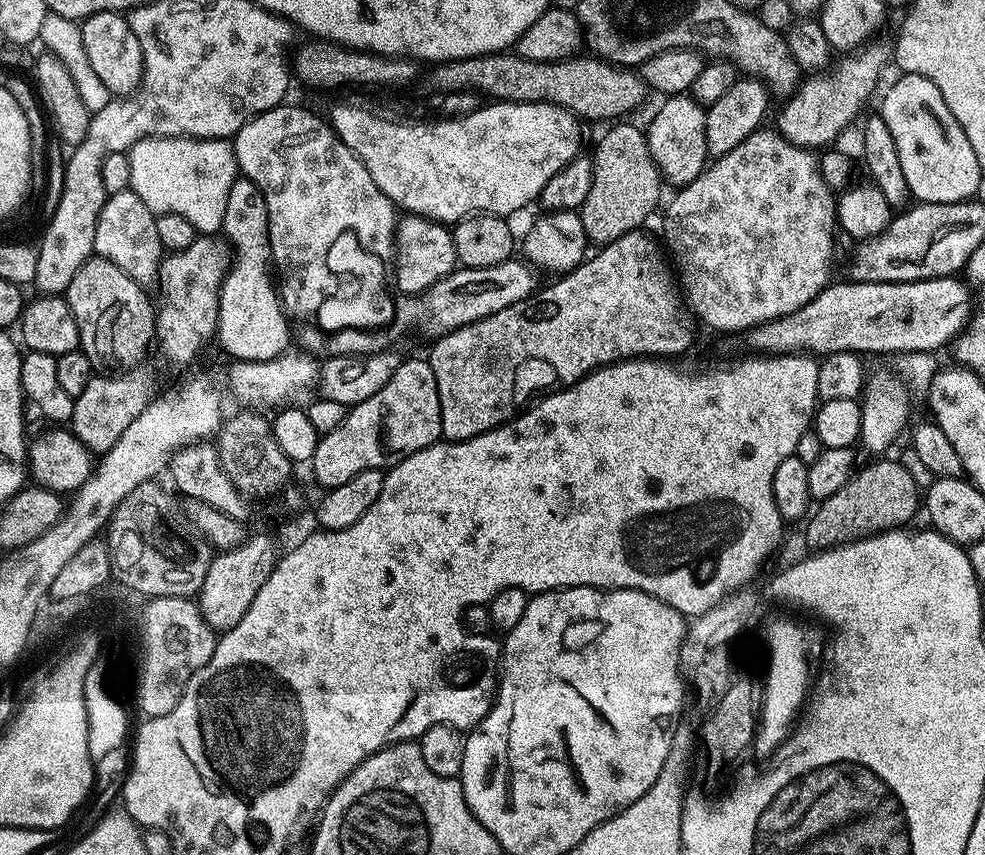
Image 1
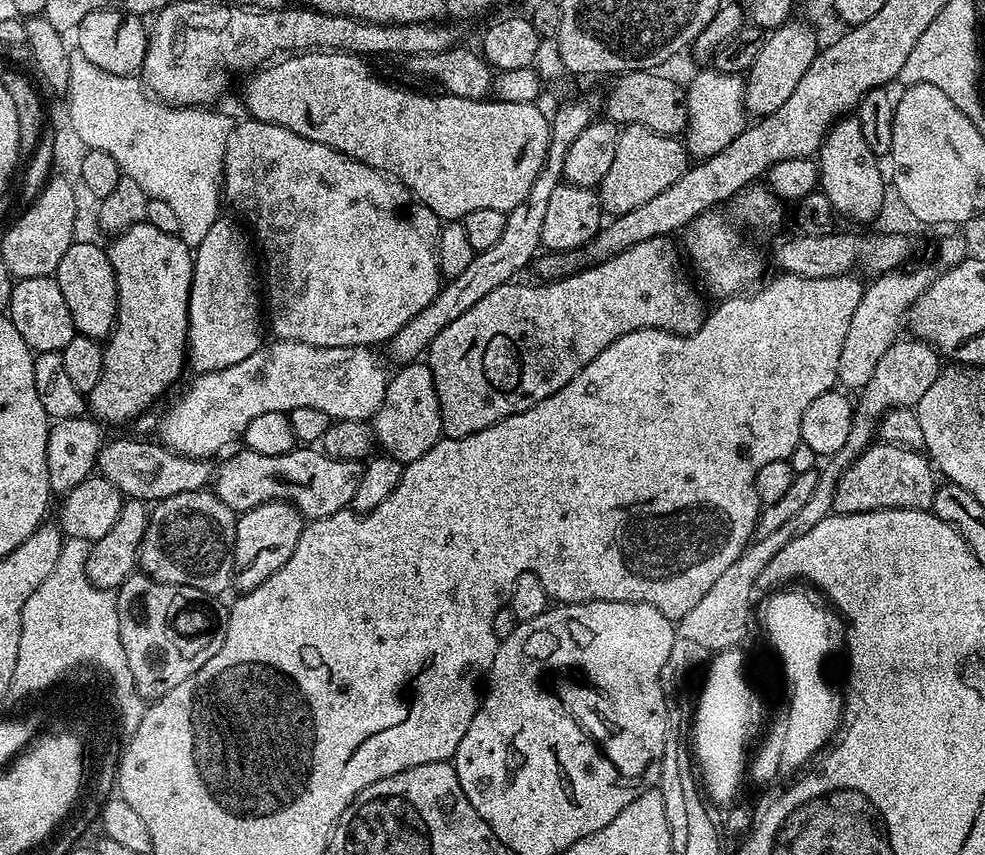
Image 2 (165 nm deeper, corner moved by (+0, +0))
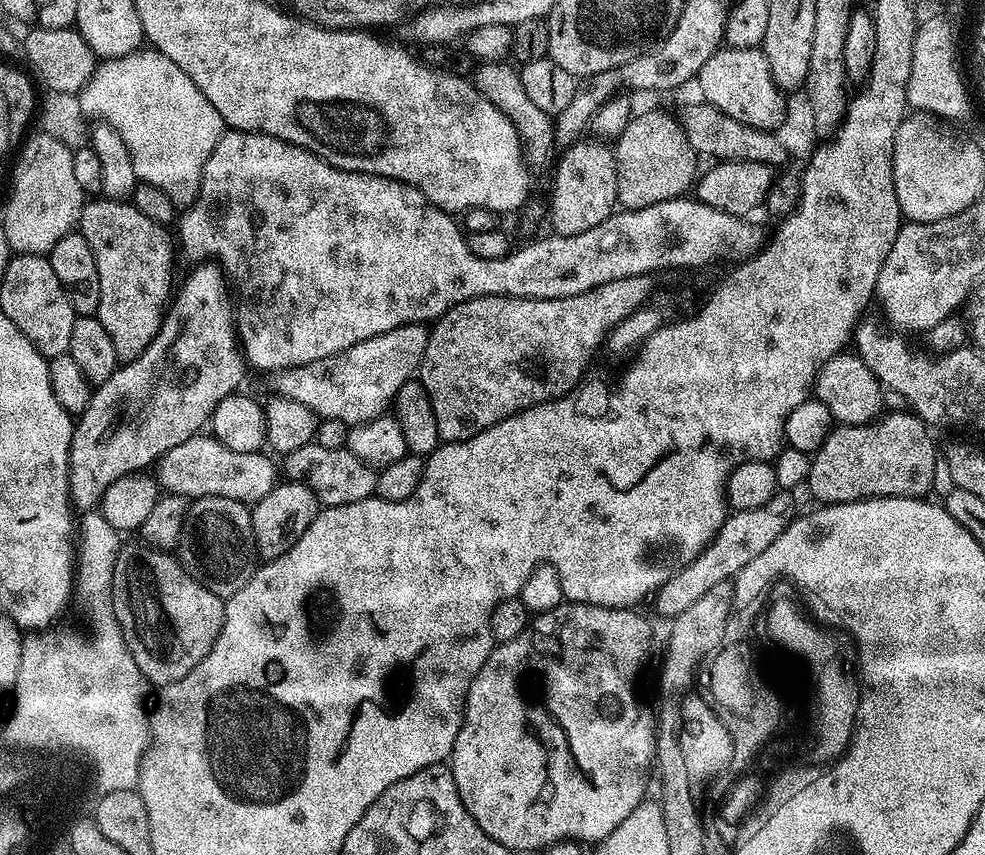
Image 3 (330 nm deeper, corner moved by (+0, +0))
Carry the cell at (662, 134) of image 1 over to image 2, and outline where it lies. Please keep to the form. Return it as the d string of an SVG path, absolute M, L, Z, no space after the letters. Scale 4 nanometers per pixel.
M711 66L705 68L686 84L688 102L688 126L682 140L689 157L707 158L718 154L746 127L746 109L744 107L744 80L734 74L719 72Z

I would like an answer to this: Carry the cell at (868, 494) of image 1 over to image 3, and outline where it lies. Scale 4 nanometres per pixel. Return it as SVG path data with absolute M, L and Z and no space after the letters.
M903 410L904 412L892 412L881 415L879 418L872 421L870 424L842 424L833 427L832 433L826 438L826 442L822 442L822 446L812 456L812 465L810 466L810 474L808 475L807 491L812 491L812 496L821 505L829 504L849 504L850 502L858 502L859 500L877 500L878 498L924 498L932 492L932 483L934 482L934 466L938 459L938 448L936 452L936 444L932 441L929 425L925 424L919 416L911 411Z

